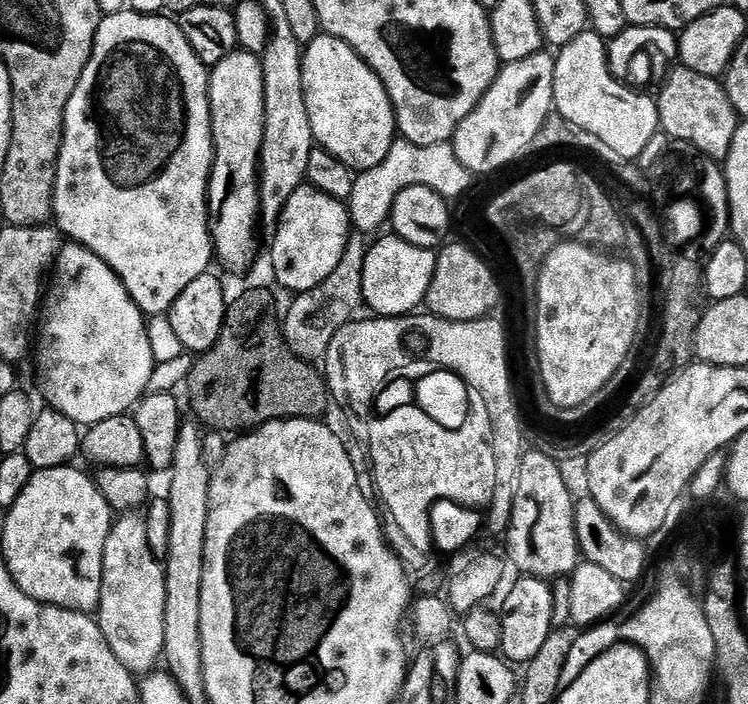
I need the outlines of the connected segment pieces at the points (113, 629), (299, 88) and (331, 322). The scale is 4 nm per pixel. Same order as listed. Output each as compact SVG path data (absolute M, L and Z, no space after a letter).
M124 514L113 523L104 551L102 598L98 609L98 623L104 637L110 642L110 648L114 650L122 666L129 668L134 674L148 672L156 663L161 663L166 638L168 574L165 565L161 561L159 564L152 553L152 540L148 537L148 528L142 517L140 514Z
M286 26L273 39L269 39L262 54L268 116L261 156L262 170L265 175L276 174L276 190L283 199L290 197L294 190L307 181L311 154L316 149L305 100L303 49L303 45Z
M353 241L333 274L309 291L299 293L283 317L284 340L296 357L309 363L323 361L332 338L344 325L353 321L355 310L364 301L365 258L369 247Z

